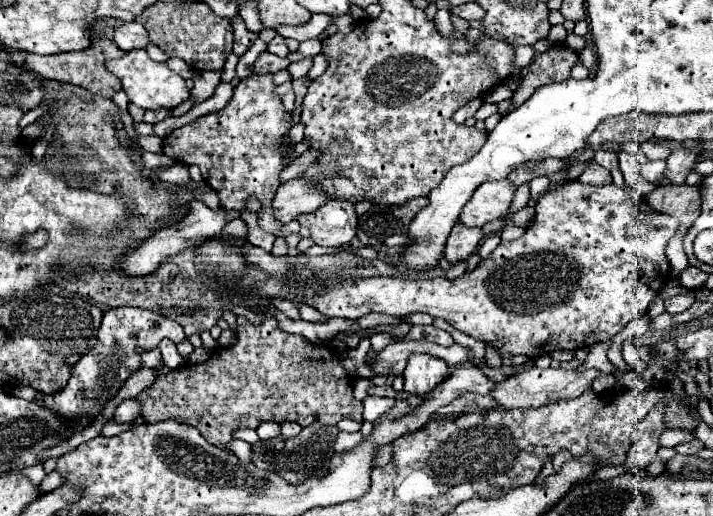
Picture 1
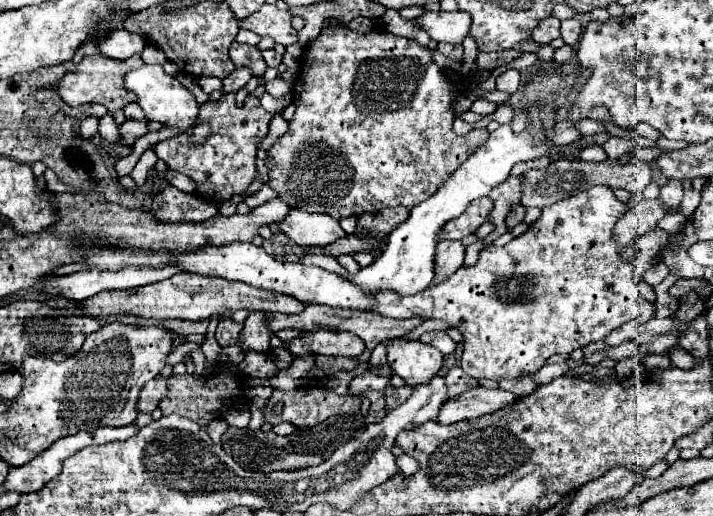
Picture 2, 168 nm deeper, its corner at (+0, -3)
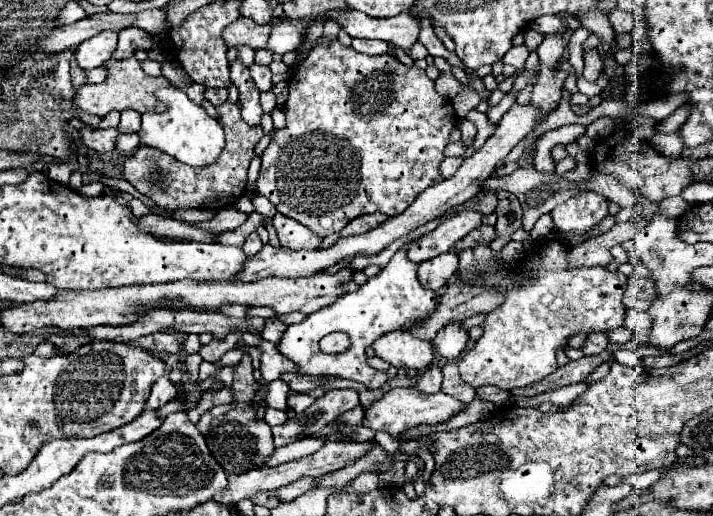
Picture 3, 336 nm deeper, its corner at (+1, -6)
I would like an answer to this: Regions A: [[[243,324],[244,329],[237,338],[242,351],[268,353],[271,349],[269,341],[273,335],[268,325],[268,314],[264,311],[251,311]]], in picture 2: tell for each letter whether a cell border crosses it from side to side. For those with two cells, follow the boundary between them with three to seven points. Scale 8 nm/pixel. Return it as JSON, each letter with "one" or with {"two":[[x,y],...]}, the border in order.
{"A":"one"}

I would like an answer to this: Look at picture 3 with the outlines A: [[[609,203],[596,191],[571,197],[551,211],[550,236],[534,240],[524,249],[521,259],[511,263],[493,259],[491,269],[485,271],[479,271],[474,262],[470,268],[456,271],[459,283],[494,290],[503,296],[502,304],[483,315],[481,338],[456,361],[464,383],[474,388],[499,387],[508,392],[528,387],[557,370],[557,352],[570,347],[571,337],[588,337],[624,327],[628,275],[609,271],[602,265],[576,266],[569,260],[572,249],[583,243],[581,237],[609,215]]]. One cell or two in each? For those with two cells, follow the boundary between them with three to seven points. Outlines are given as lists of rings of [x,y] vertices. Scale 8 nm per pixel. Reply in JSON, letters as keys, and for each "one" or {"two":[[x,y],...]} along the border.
{"A":"one"}

